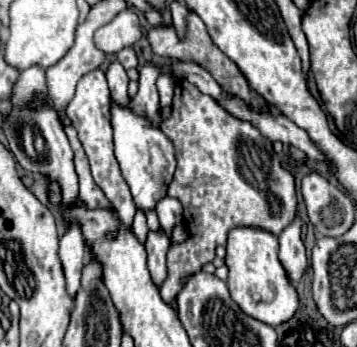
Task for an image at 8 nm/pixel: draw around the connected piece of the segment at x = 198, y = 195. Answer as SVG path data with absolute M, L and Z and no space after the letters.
M180 82L176 86L172 114L162 124L162 132L172 140L178 162L168 196L178 198L188 216L188 220L184 220L188 238L182 244L172 244L172 250L168 252L168 278L160 286L162 300L166 304L174 304L186 278L196 274L202 264L214 260L214 248L218 244L226 244L228 230L236 226L258 226L272 234L280 234L296 216L296 194L292 174L282 168L280 158L272 152L272 144L260 134L260 130L250 122L228 114L212 96L202 94L196 86L190 86L190 82Z

